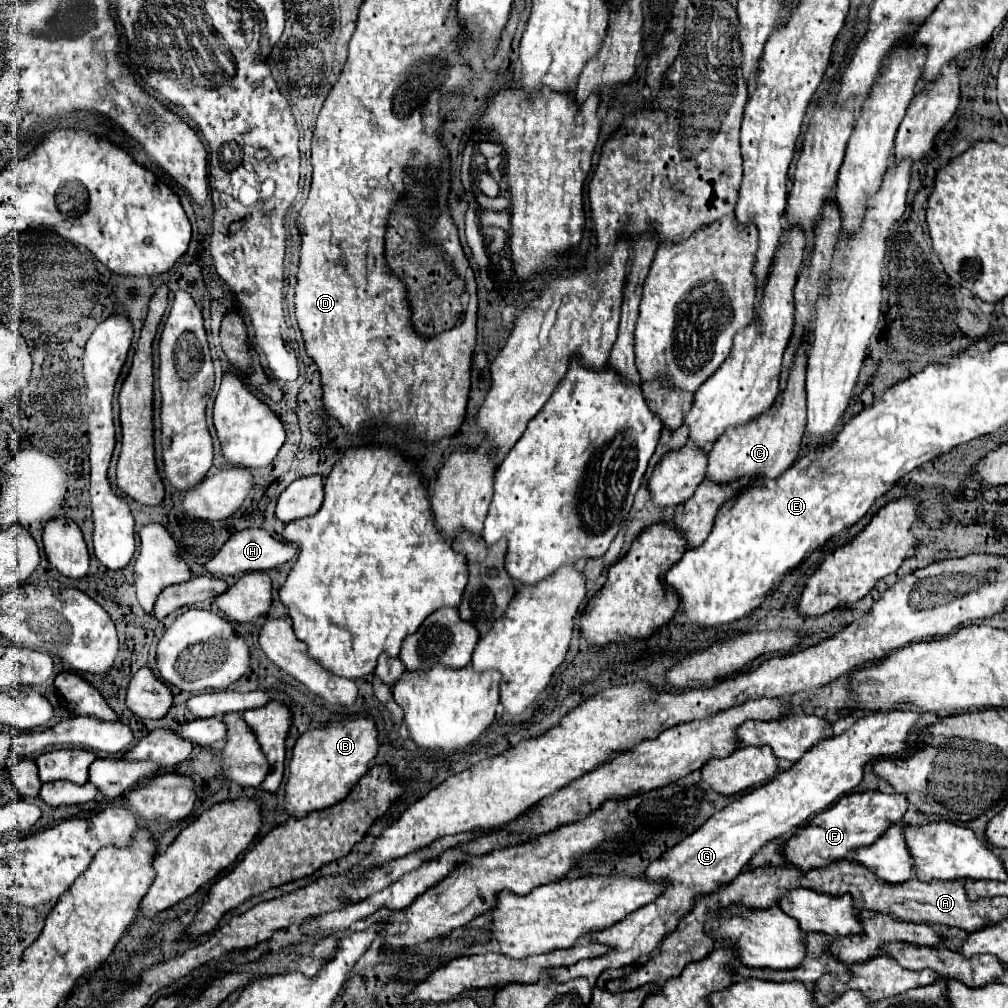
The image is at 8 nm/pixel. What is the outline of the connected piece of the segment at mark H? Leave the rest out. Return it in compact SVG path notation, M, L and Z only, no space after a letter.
M246 528L242 532L236 532L228 538L228 542L220 548L220 552L206 562L206 570L214 576L234 576L234 574L246 574L246 572L266 572L272 568L278 568L292 560L298 552L298 546L288 542L274 540L264 528Z

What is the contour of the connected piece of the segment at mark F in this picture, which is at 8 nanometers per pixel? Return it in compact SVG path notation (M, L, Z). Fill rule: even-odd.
M866 790L858 794L848 794L840 798L834 806L820 812L806 826L798 828L798 832L786 844L786 856L798 870L814 870L826 868L842 858L846 858L852 850L874 844L888 826L902 820L908 810L908 798L902 794L882 794L878 790Z

